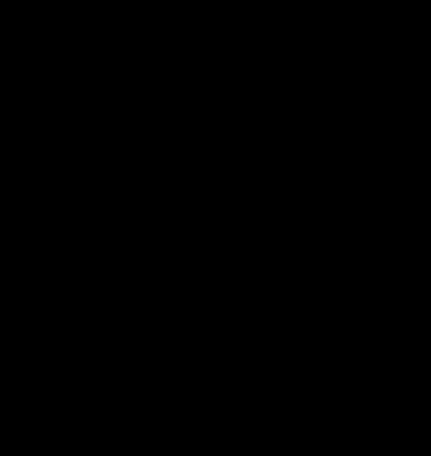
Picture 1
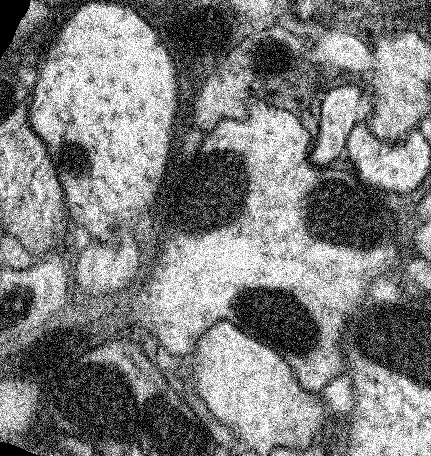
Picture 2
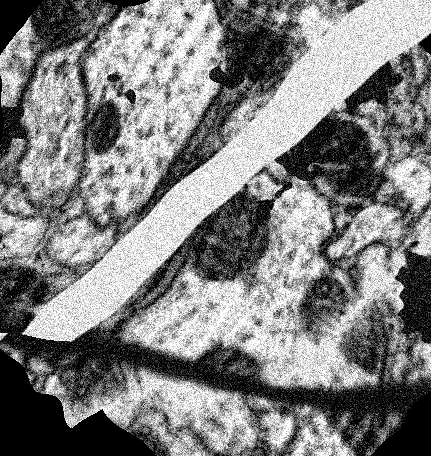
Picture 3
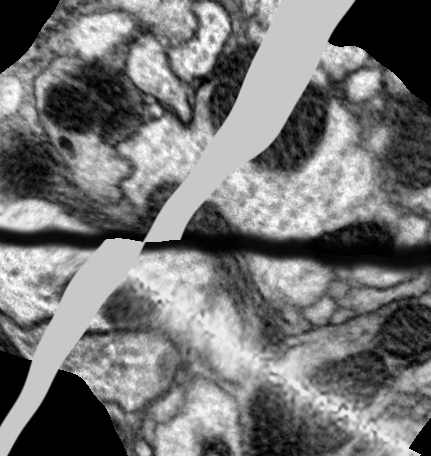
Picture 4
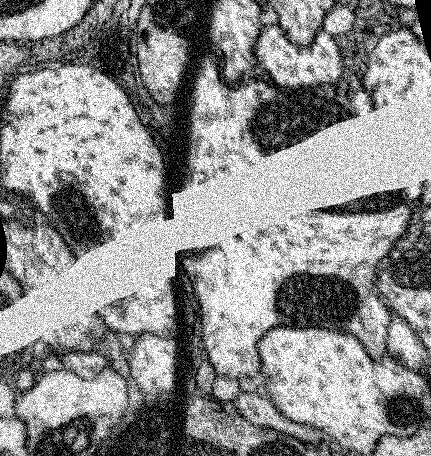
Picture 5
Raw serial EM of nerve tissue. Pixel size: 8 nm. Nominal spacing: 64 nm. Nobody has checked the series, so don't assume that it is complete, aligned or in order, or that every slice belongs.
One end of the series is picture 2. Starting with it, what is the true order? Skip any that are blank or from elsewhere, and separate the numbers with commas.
2, 3, 4, 5

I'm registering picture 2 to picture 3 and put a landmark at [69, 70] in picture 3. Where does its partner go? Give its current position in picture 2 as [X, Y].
[21, 134]

